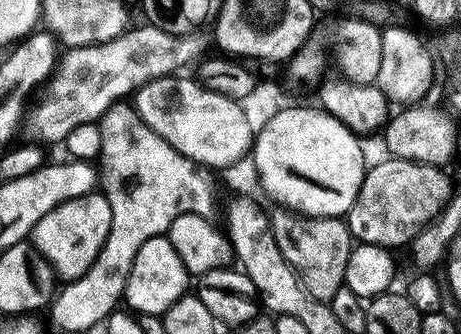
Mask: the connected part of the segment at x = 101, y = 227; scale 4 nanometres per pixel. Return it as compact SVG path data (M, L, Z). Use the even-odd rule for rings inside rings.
M92 192L69 200L41 216L33 231L33 245L60 279L74 280L95 263L110 231L109 200L101 192Z

